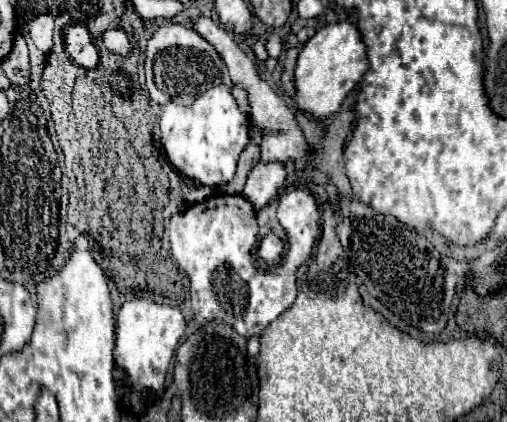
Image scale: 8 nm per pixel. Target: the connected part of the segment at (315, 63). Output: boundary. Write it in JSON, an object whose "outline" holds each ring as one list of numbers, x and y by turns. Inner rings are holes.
{"outline":[[348,20,326,24,300,50,294,72,298,92,296,106,314,114,320,120,330,118,340,110,344,98,354,90,354,86,368,70,368,54,358,26]]}

